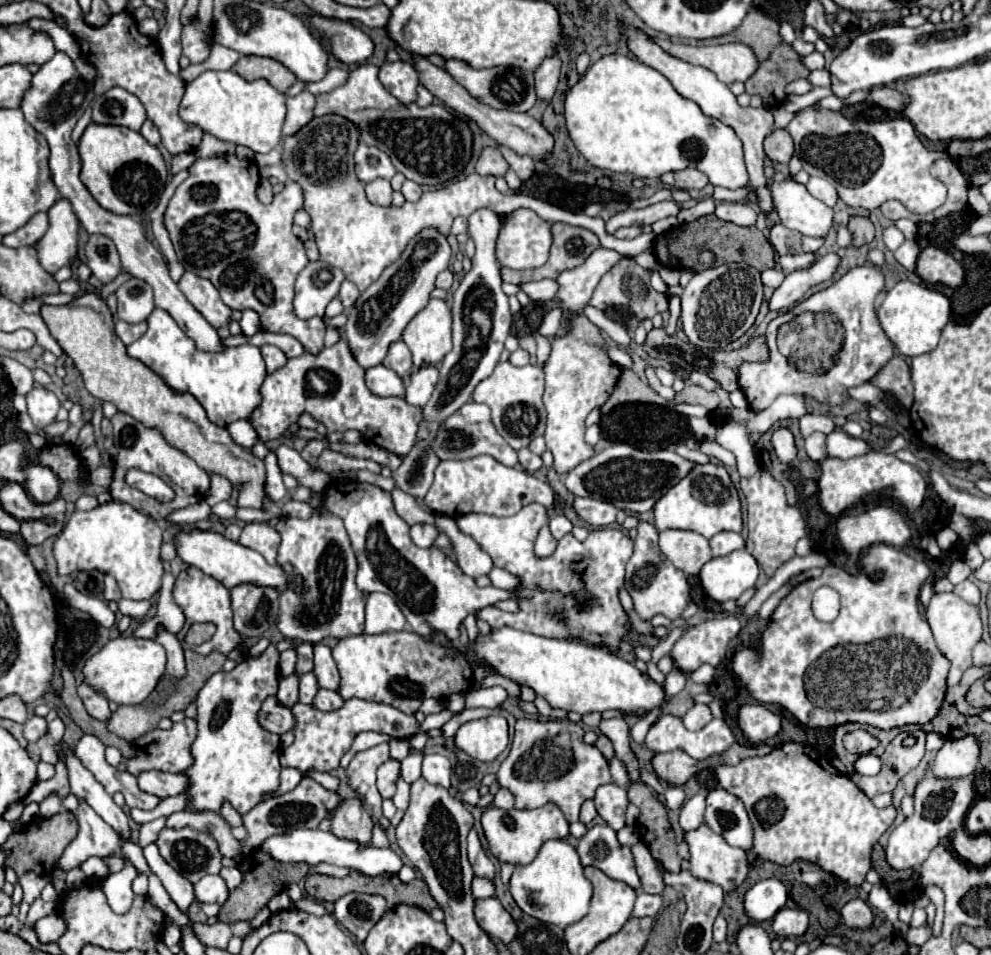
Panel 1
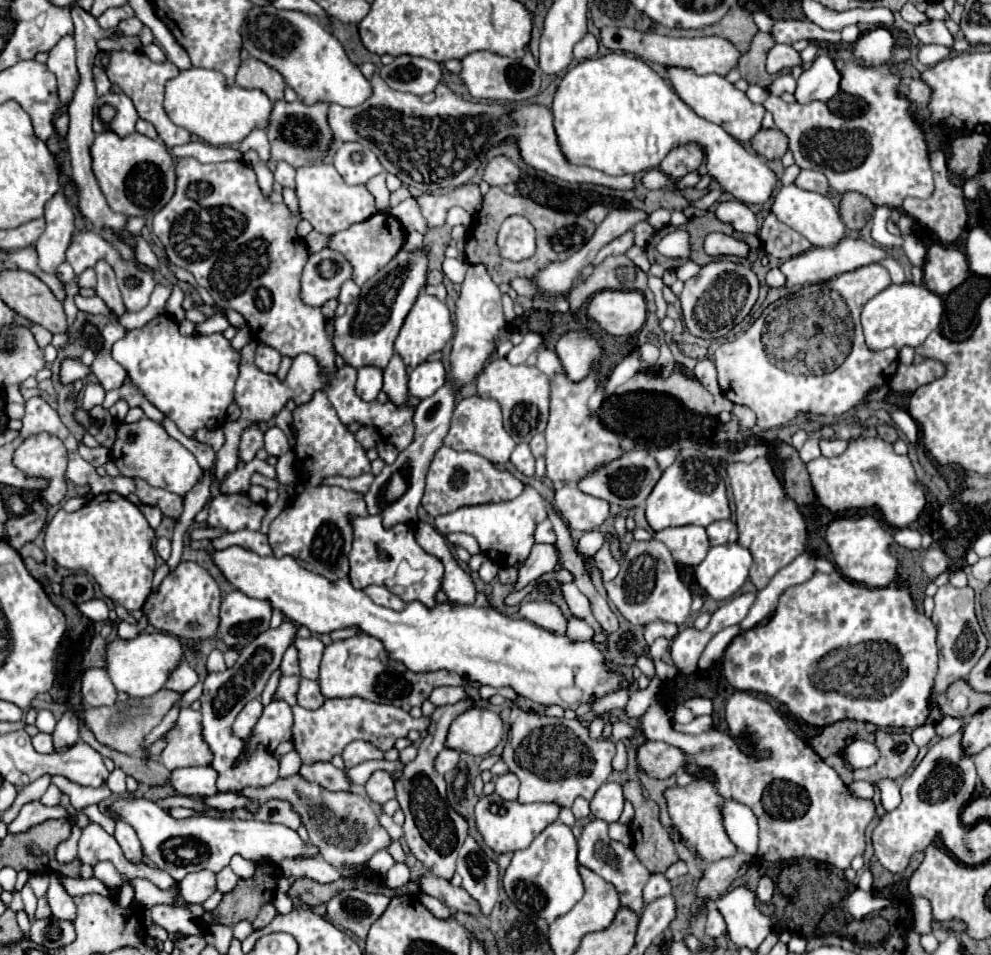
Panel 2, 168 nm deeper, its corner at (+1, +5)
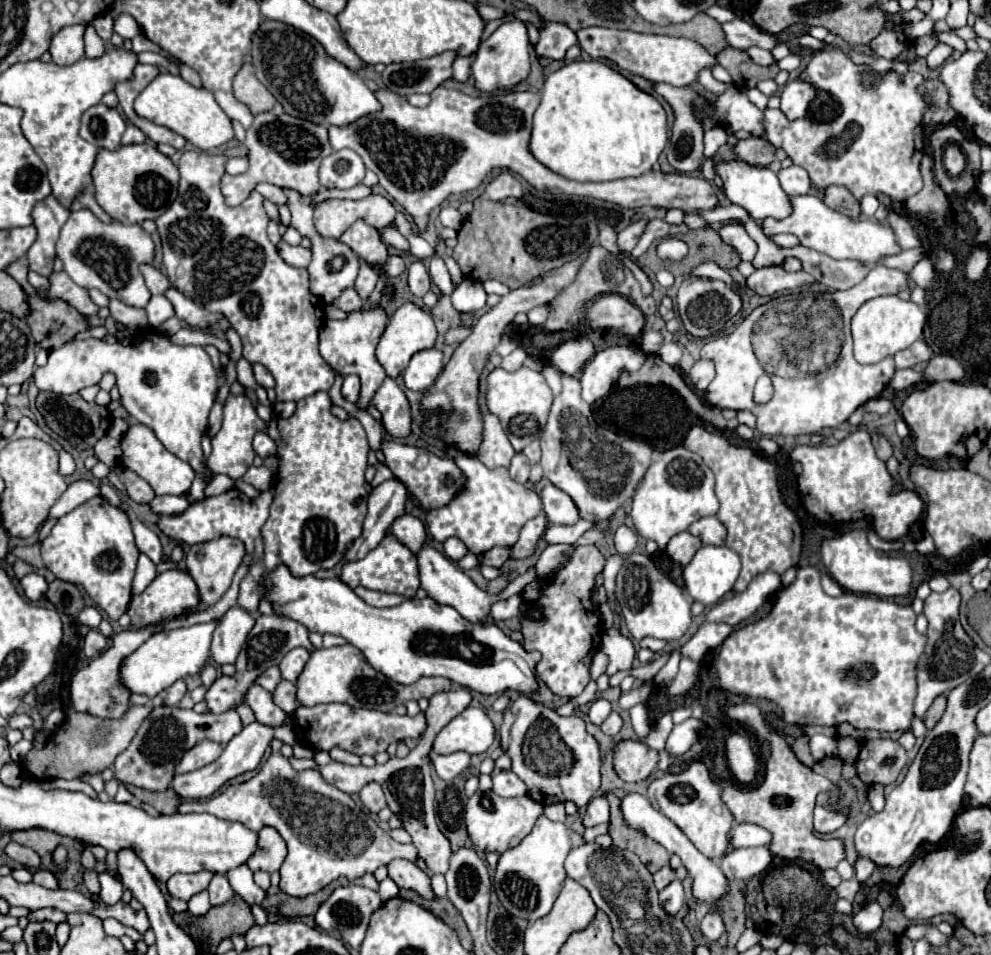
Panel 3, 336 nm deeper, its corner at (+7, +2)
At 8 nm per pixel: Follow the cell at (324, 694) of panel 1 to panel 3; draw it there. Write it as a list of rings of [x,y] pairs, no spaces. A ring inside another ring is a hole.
[[[280,681],[280,685],[274,691],[274,701],[280,709],[284,709],[288,715],[292,715],[298,709],[296,701],[296,683],[292,681]]]

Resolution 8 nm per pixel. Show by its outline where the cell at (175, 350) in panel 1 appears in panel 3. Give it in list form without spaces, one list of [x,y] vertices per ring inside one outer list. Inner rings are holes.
[[[146,329],[146,331],[140,331],[128,345],[122,345],[120,341],[106,343],[100,339],[70,341],[70,343],[62,345],[60,349],[50,351],[48,363],[44,367],[36,369],[34,381],[36,381],[36,387],[40,391],[52,391],[58,395],[72,395],[72,393],[80,391],[82,387],[96,385],[102,379],[102,375],[108,371],[112,371],[118,379],[122,403],[128,409],[128,413],[138,423],[152,427],[156,437],[162,441],[162,445],[168,451],[172,451],[176,457],[180,457],[182,461],[190,463],[194,471],[204,471],[200,439],[208,429],[208,415],[210,415],[210,409],[214,407],[216,393],[226,383],[226,369],[214,367],[208,353],[202,347],[198,347],[198,345],[180,347],[180,345],[170,343],[168,335],[164,335],[156,329]]]

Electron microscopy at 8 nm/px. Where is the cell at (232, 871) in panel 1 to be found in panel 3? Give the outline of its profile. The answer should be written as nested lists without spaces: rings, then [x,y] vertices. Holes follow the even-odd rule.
[[[216,873],[208,885],[208,893],[210,893],[210,903],[212,905],[222,905],[226,901],[232,899],[232,887],[226,879],[226,875]]]

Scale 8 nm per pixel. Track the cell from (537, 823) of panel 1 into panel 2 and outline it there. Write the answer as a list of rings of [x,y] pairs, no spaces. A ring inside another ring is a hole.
[[[490,794],[490,796],[482,796],[478,800],[474,812],[476,812],[478,832],[482,834],[486,846],[492,848],[494,852],[502,854],[502,852],[516,852],[516,850],[530,846],[530,842],[548,824],[552,824],[558,818],[560,806],[558,804],[520,804],[516,800],[508,802],[508,800],[498,798],[498,794]]]

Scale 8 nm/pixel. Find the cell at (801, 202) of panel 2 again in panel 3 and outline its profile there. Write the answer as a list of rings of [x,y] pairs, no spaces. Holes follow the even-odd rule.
[[[798,195],[790,199],[792,213],[786,219],[764,219],[762,231],[764,235],[772,233],[792,233],[800,239],[804,247],[816,249],[820,253],[826,253],[832,259],[854,259],[868,265],[876,265],[884,255],[898,253],[900,247],[896,245],[894,233],[888,225],[882,225],[878,221],[866,219],[866,221],[852,221],[844,217],[842,213],[836,213],[824,205],[822,199],[816,195]]]

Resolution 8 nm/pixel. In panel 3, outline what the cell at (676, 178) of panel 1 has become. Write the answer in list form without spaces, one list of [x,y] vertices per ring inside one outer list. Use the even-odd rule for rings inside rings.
[[[658,83],[656,85],[656,93],[662,95],[674,109],[676,113],[676,121],[674,121],[674,129],[672,129],[672,137],[670,137],[670,143],[668,143],[668,149],[666,149],[666,155],[668,155],[668,163],[678,171],[678,173],[692,173],[696,171],[696,167],[702,163],[704,155],[702,155],[702,123],[700,119],[696,117],[696,111],[694,111],[694,105],[702,107],[704,105],[704,99],[690,91],[688,87],[672,87],[672,85],[666,85],[666,83]]]

